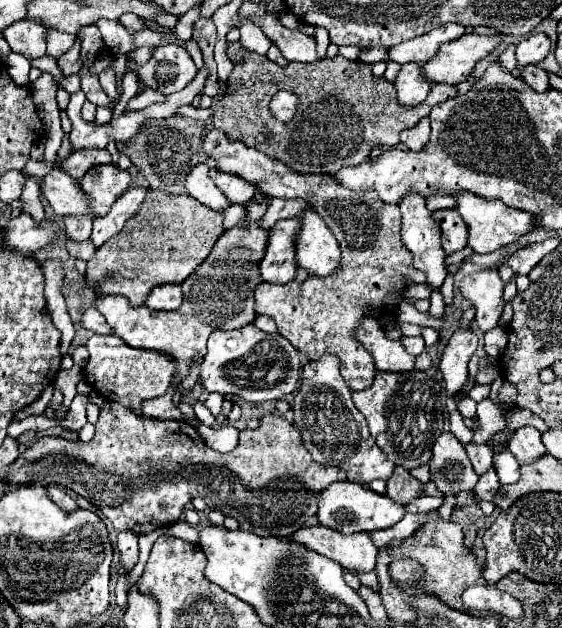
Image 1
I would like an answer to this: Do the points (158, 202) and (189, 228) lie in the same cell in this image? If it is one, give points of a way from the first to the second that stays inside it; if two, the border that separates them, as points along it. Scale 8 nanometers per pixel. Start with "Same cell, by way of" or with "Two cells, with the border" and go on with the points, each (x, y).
Same cell, by way of (178, 210)

